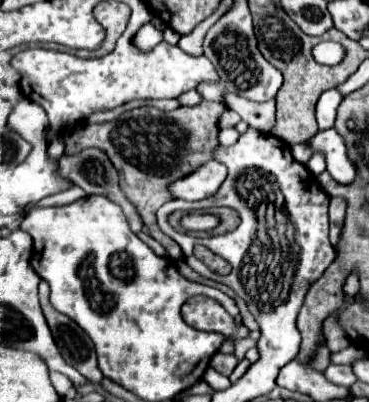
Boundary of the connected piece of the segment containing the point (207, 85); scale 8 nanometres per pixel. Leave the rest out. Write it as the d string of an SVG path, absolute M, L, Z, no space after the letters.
M205 81L203 85L197 87L199 95L203 99L209 99L209 101L225 101L225 89L219 81Z

